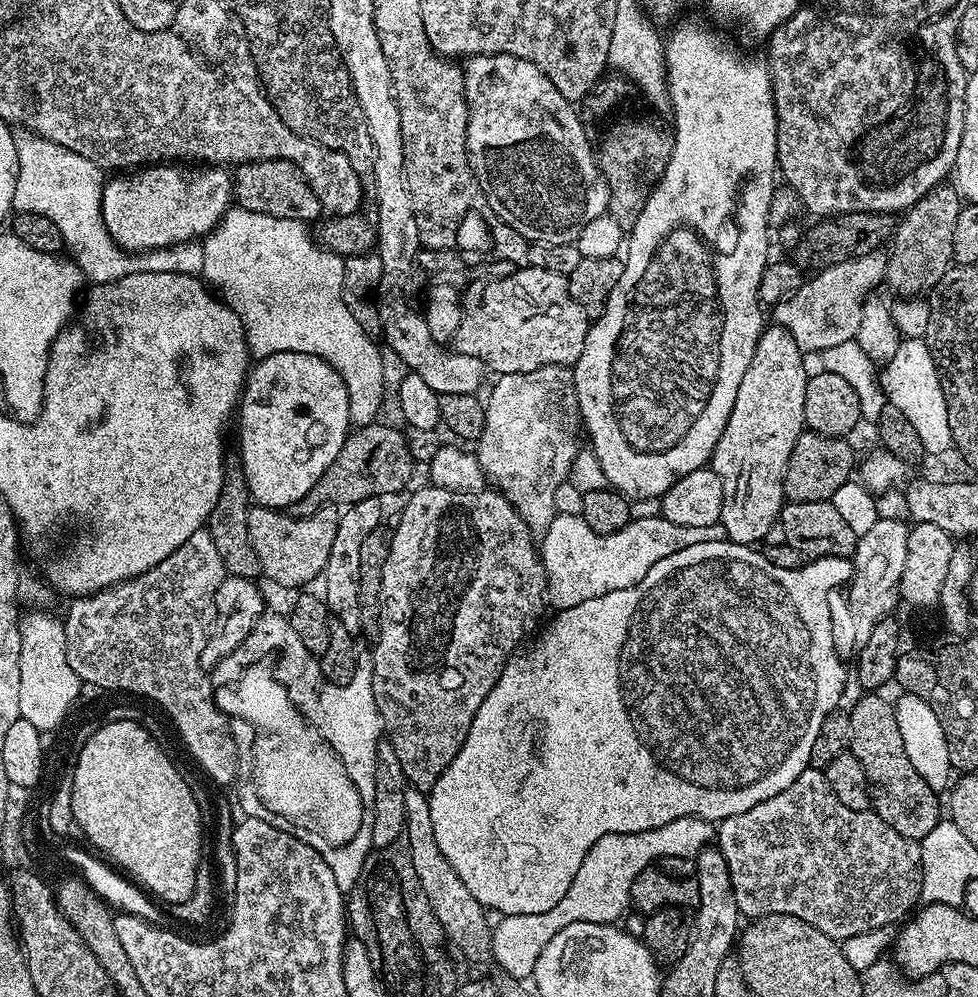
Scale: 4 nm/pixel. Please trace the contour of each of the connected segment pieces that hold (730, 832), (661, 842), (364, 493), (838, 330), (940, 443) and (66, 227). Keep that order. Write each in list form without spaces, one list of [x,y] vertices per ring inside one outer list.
[[[811,766],[802,774],[798,774],[798,778],[794,778],[794,782],[790,782],[790,786],[782,790],[782,794],[774,794],[774,798],[766,798],[766,802],[758,802],[758,806],[750,806],[750,810],[742,814],[734,814],[730,818],[719,821],[718,847],[729,870],[730,882],[734,890],[734,902],[738,906],[741,917],[744,918],[790,914],[794,918],[802,918],[802,922],[810,922],[810,926],[822,930],[822,934],[839,942],[846,938],[854,938],[854,934],[866,934],[870,930],[895,925],[895,920],[903,921],[921,903],[920,891],[924,881],[924,871],[922,870],[920,841],[898,834],[894,826],[886,826],[886,822],[882,822],[882,818],[878,818],[871,810],[859,812],[850,810],[850,806],[842,806],[834,790],[830,790],[830,782],[826,782],[823,771]]]
[[[683,816],[666,822],[664,826],[651,828],[645,832],[627,832],[626,834],[606,834],[590,846],[586,858],[582,858],[582,866],[578,866],[578,874],[574,874],[574,882],[570,882],[570,890],[558,902],[558,906],[550,906],[550,910],[542,910],[542,914],[514,914],[500,916],[492,929],[491,959],[501,973],[523,981],[534,970],[538,962],[538,954],[566,926],[574,922],[594,922],[595,924],[616,924],[624,911],[629,911],[632,899],[634,878],[646,870],[654,861],[663,856],[674,858],[695,858],[714,840],[714,824],[711,820],[703,820],[697,816]]]
[[[375,422],[349,431],[342,450],[334,462],[318,478],[318,482],[297,504],[292,505],[290,512],[294,516],[309,516],[325,506],[347,506],[357,504],[366,498],[385,498],[395,492],[404,492],[410,482],[413,458],[410,446],[403,431],[391,428],[388,424]]]
[[[880,250],[823,268],[805,279],[804,285],[792,296],[775,305],[775,323],[786,329],[796,340],[796,345],[808,354],[819,354],[830,346],[855,340],[860,333],[864,301],[873,295],[880,282],[883,283],[887,270],[888,257]]]
[[[901,339],[898,354],[890,358],[886,368],[887,371],[892,372],[912,372],[909,376],[898,377],[897,380],[885,379],[883,387],[887,403],[898,406],[898,410],[902,410],[902,414],[906,414],[907,420],[914,425],[914,430],[918,430],[918,438],[922,438],[925,453],[932,454],[932,452],[944,452],[947,448],[951,449],[953,443],[950,422],[946,414],[944,391],[939,379],[933,375],[936,372],[936,363],[927,343],[923,339]]]
[[[17,127],[12,137],[18,154],[18,178],[12,199],[13,209],[17,213],[29,212],[50,218],[61,231],[67,255],[73,264],[80,267],[80,273],[83,274],[85,281],[93,285],[105,284],[114,282],[131,272],[177,272],[191,276],[201,275],[204,249],[199,243],[175,244],[172,248],[154,248],[151,252],[129,254],[113,240],[112,235],[106,230],[100,209],[106,176],[98,165],[90,162],[90,158],[82,158],[82,154],[74,154],[74,150],[66,150],[66,146],[58,146],[46,138],[35,136],[27,128]]]

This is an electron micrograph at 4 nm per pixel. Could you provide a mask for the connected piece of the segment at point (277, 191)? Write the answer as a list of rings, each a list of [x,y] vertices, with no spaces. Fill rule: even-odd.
[[[255,160],[249,164],[237,164],[231,178],[235,203],[254,214],[270,214],[270,218],[290,218],[301,222],[321,219],[318,194],[314,194],[310,182],[292,160]]]

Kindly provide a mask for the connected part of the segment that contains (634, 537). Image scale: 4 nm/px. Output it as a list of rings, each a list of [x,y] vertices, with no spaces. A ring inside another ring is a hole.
[[[558,514],[542,534],[541,560],[547,574],[547,601],[560,611],[578,606],[590,598],[601,597],[611,590],[636,585],[662,558],[699,542],[716,542],[725,539],[723,524],[714,526],[681,526],[670,522],[662,514],[635,517],[614,534],[600,535],[591,530],[583,516]]]

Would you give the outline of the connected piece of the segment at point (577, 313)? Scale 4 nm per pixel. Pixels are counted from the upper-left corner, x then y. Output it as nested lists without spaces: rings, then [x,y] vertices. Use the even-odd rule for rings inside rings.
[[[520,266],[513,272],[513,276],[482,285],[469,300],[467,297],[455,351],[479,356],[496,374],[529,372],[547,364],[575,364],[586,342],[590,317],[570,294],[568,277],[531,266]]]

